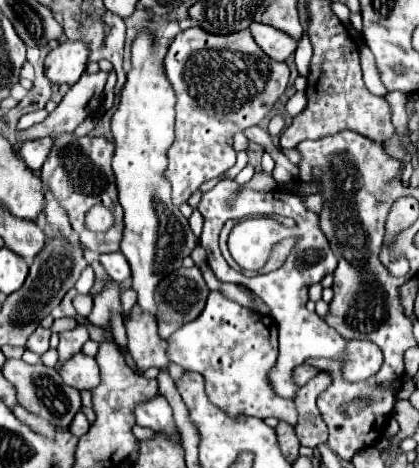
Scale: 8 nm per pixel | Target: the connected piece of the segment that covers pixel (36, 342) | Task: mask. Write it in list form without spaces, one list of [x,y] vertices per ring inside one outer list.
[[[39,325],[39,327],[31,333],[31,337],[27,339],[27,349],[35,351],[37,355],[45,353],[45,351],[49,349],[49,337],[51,337],[51,329],[45,329],[45,327]]]

